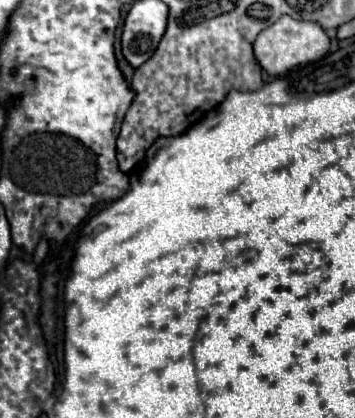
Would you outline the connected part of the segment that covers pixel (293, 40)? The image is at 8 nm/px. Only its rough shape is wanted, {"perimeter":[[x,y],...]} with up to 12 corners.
{"perimeter":[[282,16],[262,30],[254,56],[270,76],[330,50],[318,24]]}

